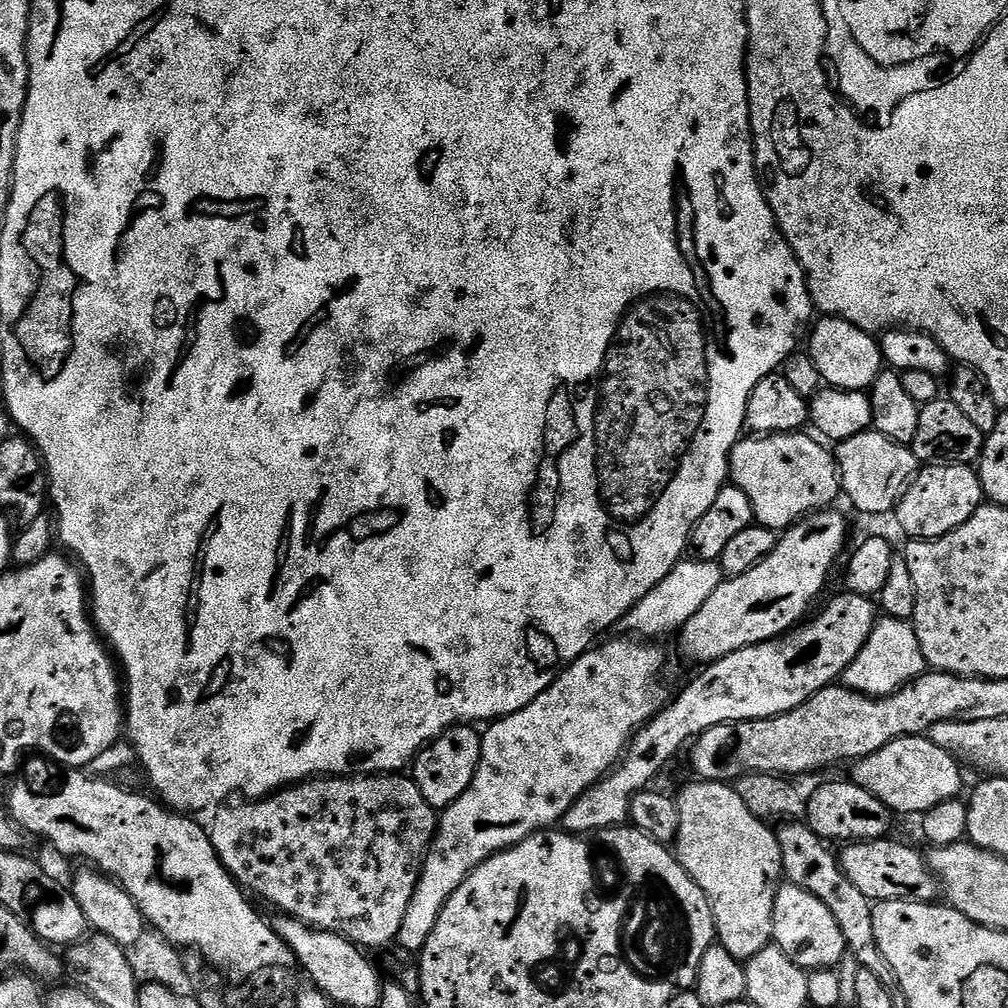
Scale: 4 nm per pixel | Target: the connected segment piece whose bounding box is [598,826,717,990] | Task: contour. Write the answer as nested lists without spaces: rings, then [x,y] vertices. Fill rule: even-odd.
[[[631,826],[608,828],[599,833],[598,840],[601,840],[616,855],[616,860],[620,863],[625,878],[634,886],[643,886],[644,876],[660,876],[660,880],[668,880],[668,884],[676,888],[676,896],[680,896],[682,910],[687,910],[688,916],[692,916],[692,964],[688,964],[688,968],[680,972],[680,981],[675,987],[680,990],[695,989],[702,954],[706,954],[706,950],[710,950],[710,946],[717,943],[714,910],[702,886],[698,886],[698,882],[694,882],[694,878],[680,865],[679,858],[669,845],[659,844],[642,830]]]

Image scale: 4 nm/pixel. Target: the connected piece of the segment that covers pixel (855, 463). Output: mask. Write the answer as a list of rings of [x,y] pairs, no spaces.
[[[869,430],[862,434],[854,434],[854,438],[846,438],[835,445],[836,469],[840,472],[840,486],[843,495],[860,512],[868,516],[884,516],[893,511],[900,499],[904,497],[904,490],[912,483],[917,471],[918,461],[907,444],[895,444],[886,434]]]

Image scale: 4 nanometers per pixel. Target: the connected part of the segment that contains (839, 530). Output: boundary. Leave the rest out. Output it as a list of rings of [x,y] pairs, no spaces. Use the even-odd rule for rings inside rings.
[[[836,506],[821,508],[797,520],[791,528],[783,529],[776,548],[754,570],[724,579],[702,605],[702,610],[680,629],[681,654],[700,664],[696,666],[707,666],[726,658],[726,654],[775,640],[797,627],[809,615],[808,607],[823,590],[836,559],[845,555],[848,520],[838,509]]]

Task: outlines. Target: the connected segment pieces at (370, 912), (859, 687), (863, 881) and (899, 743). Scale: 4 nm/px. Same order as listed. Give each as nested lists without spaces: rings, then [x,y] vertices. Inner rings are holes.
[[[377,774],[374,776],[309,778],[300,781],[299,784],[285,786],[273,792],[272,795],[257,799],[255,802],[236,803],[229,803],[215,813],[217,816],[213,818],[212,824],[210,823],[210,835],[222,866],[236,879],[236,883],[241,888],[247,890],[253,897],[261,896],[266,903],[273,904],[277,908],[275,910],[277,913],[293,916],[298,922],[323,932],[339,932],[341,936],[351,940],[357,948],[365,950],[384,948],[388,943],[391,945],[395,941],[398,930],[402,930],[402,918],[406,918],[406,906],[410,906],[410,898],[414,898],[414,890],[418,886],[420,877],[420,867],[423,866],[424,857],[432,847],[438,823],[437,809],[432,808],[430,802],[426,802],[426,798],[422,798],[422,790],[418,790],[411,775]]]
[[[877,619],[874,630],[846,673],[847,687],[868,696],[888,696],[926,671],[924,655],[915,631],[907,620]]]
[[[857,840],[839,849],[840,869],[854,882],[855,888],[873,902],[885,900],[919,900],[930,904],[941,899],[940,882],[930,870],[923,851],[911,848],[900,840]]]
[[[927,735],[898,738],[882,750],[851,765],[851,783],[870,790],[878,802],[882,802],[894,814],[912,816],[929,812],[938,802],[957,799],[961,795],[960,787],[964,776],[960,773],[961,761],[951,752],[942,750]]]

